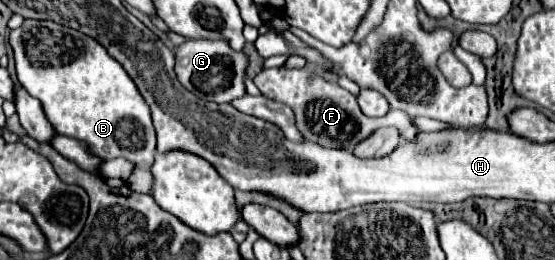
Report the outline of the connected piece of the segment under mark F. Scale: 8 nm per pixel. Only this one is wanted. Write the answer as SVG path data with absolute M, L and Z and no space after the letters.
M283 67L263 69L253 81L265 97L289 105L295 111L297 129L303 133L307 141L317 143L317 145L351 151L357 145L357 141L363 141L365 137L369 137L369 133L375 133L381 127L399 129L401 141L411 141L419 133L411 117L401 111L389 111L381 119L365 117L357 105L357 99L349 91L341 89L333 81L327 81L315 69L283 69Z

